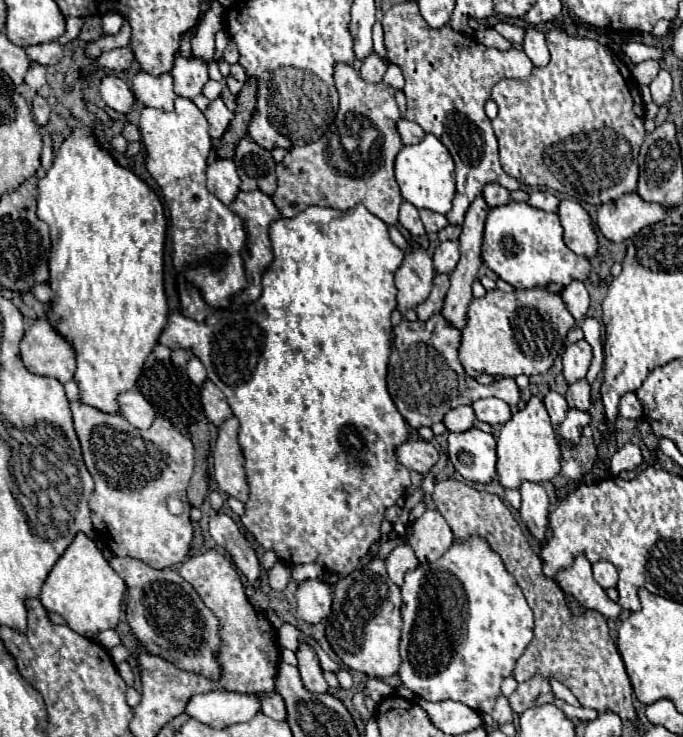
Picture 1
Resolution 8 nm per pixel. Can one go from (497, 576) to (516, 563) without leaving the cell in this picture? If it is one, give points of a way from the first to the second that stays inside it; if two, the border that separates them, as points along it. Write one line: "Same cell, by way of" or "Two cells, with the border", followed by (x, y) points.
Two cells, with the border (482, 539), (500, 556), (506, 570), (514, 576), (518, 586), (522, 589), (522, 594), (525, 596), (528, 604)

